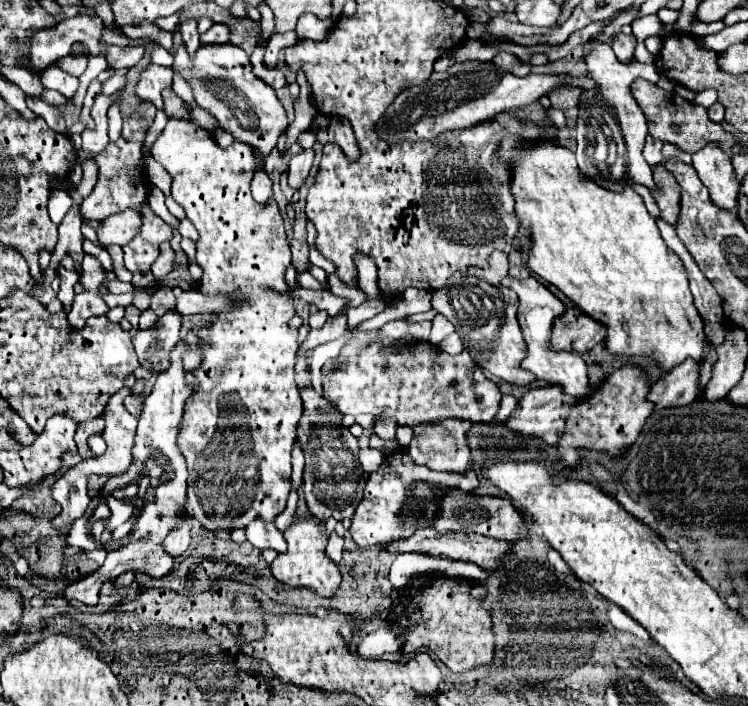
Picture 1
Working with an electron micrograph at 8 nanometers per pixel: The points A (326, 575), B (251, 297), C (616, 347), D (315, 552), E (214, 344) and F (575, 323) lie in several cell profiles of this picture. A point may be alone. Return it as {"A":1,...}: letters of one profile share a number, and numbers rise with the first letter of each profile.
{"A":1,"B":2,"C":3,"D":1,"E":2,"F":4}

